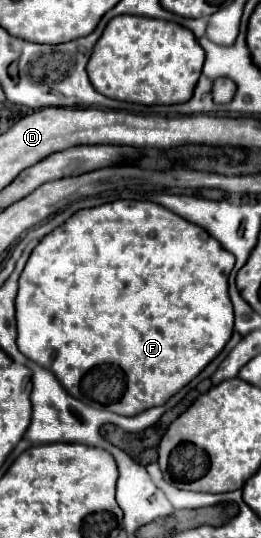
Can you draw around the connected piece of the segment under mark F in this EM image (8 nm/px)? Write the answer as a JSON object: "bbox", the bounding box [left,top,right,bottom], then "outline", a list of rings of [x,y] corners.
{"bbox":[17,201,235,415],"outline":[[[113,201],[93,209],[81,209],[71,215],[61,227],[51,231],[43,241],[33,249],[21,277],[19,277],[19,293],[17,293],[17,345],[19,351],[51,371],[61,385],[69,391],[69,395],[93,405],[97,409],[113,411],[117,415],[137,415],[145,409],[165,405],[175,393],[179,393],[191,379],[195,379],[227,345],[233,333],[233,305],[227,295],[227,279],[235,265],[235,257],[221,247],[205,229],[185,221],[183,217],[171,213],[169,209],[151,203],[151,201]]]}

